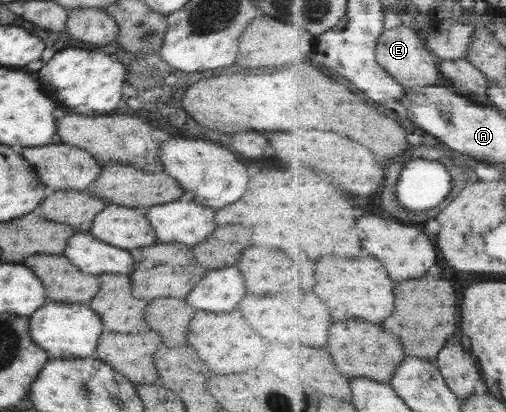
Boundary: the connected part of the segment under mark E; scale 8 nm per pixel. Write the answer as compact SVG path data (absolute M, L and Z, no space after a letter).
M401 25L401 27L395 27L395 29L387 29L378 39L376 58L381 67L391 73L405 88L435 85L437 79L439 79L439 69L437 69L435 57L425 47L425 41L421 45L419 35L415 35L415 31L411 27Z

